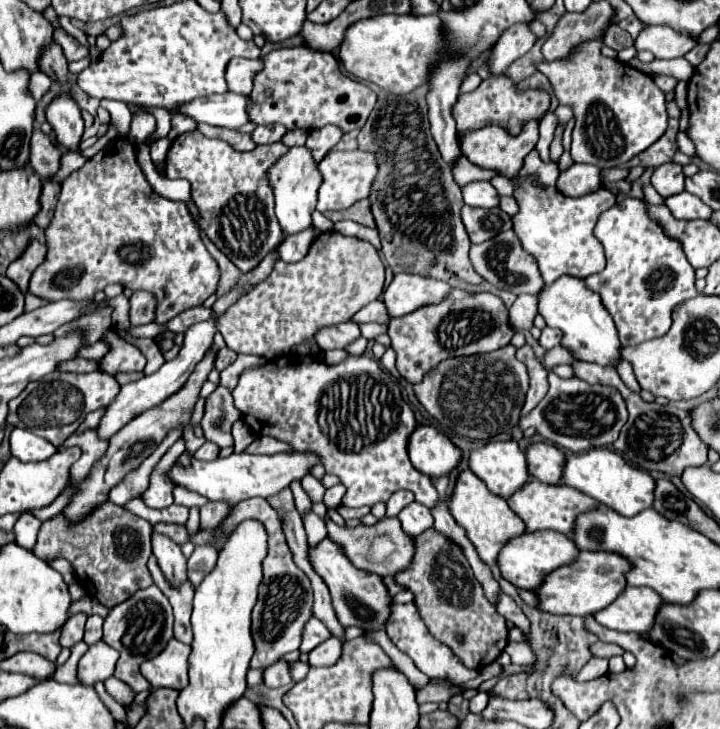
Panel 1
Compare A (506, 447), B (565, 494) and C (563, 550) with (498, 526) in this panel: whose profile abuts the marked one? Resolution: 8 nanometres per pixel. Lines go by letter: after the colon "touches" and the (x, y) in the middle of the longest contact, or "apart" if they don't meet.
A: touches (486, 485)
B: touches (516, 514)
C: touches (505, 544)

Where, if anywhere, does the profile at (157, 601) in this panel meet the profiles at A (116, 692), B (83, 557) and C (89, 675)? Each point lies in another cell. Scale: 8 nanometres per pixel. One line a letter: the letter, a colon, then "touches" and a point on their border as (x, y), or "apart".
A: touches (126, 683)
B: touches (130, 597)
C: touches (116, 650)

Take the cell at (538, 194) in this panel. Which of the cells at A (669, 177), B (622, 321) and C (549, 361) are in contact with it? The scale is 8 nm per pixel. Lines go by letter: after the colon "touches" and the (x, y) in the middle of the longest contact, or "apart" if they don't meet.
A: apart
B: touches (600, 242)
C: apart

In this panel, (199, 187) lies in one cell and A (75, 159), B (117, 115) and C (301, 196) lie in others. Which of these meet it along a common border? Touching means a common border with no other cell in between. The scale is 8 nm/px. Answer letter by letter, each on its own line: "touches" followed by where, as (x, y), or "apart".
A: apart
B: apart
C: touches (274, 195)

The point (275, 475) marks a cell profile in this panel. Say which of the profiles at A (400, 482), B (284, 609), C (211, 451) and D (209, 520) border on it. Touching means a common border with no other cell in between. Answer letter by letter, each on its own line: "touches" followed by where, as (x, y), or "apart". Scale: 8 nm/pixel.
A: touches (309, 451)
B: touches (249, 498)
C: touches (204, 460)
D: touches (221, 500)

